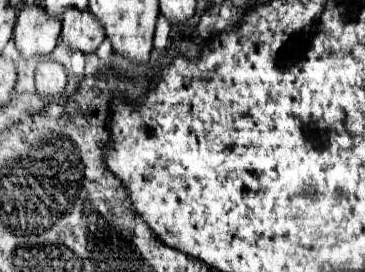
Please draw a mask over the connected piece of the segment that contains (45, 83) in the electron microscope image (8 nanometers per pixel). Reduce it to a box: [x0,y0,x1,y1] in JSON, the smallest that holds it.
[36,59,66,95]

